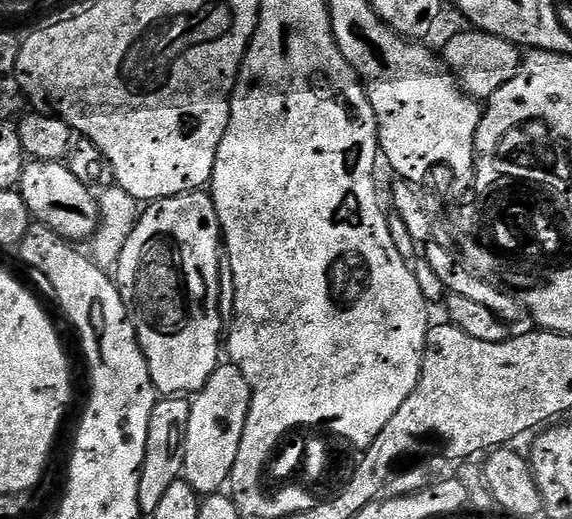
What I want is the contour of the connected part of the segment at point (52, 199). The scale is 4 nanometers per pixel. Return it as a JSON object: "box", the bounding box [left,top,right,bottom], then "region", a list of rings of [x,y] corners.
{"box":[18,160,98,243],"region":[[[29,160],[20,176],[18,191],[22,195],[22,199],[26,199],[26,207],[39,224],[53,229],[57,235],[72,243],[87,242],[91,238],[94,226],[98,221],[97,198],[94,196],[93,190],[89,186],[83,185],[78,179],[78,175],[74,175],[74,171],[70,171],[64,161]]]}

